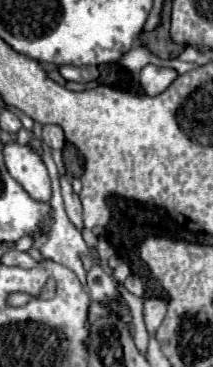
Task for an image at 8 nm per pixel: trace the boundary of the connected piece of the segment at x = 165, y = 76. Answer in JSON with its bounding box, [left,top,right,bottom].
[141,65,177,95]

